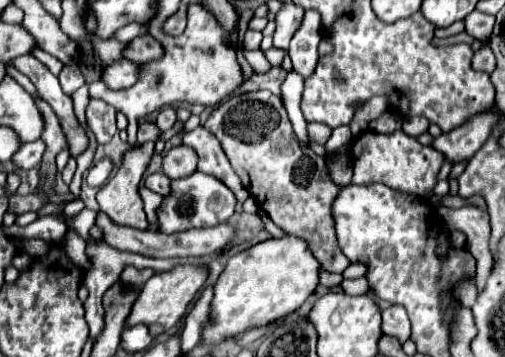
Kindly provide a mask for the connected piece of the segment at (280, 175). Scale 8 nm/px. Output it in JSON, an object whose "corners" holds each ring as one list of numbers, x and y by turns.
{"corners":[[268,90,230,96,208,116,204,128,220,140,244,188,272,222,286,234,304,238,324,270,342,274,350,260,338,246,332,216,332,204,342,186,332,182,324,158,302,160,304,146,292,130,282,100]]}

